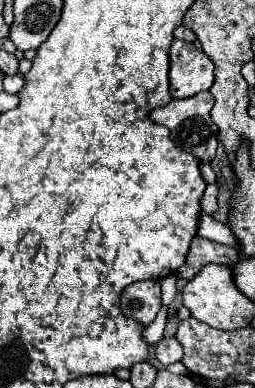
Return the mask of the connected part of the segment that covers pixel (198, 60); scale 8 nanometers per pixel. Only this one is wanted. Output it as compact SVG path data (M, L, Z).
M173 40L169 84L173 98L191 98L213 84L213 62L199 48L189 42Z

